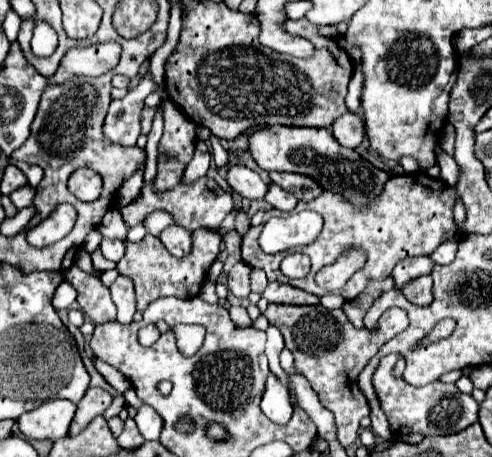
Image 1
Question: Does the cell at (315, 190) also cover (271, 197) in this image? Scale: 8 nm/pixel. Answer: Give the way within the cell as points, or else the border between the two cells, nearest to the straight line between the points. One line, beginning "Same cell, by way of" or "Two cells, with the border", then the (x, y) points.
Two cells, with the border (272, 183), (276, 183), (280, 188), (283, 188), (286, 192), (293, 194), (299, 201)

